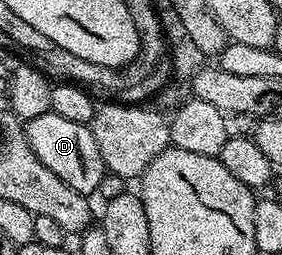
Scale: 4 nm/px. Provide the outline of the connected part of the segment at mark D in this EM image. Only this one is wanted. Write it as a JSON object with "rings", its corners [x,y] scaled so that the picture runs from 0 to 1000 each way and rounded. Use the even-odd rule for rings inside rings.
{"rings":[[[181,435],[142,447],[142,463],[89,475],[85,498],[128,620],[156,635],[156,651],[170,651],[199,698],[241,714],[241,729],[273,753],[344,757],[379,671],[319,498],[284,478],[241,478],[241,463],[213,463],[213,447]]]}

